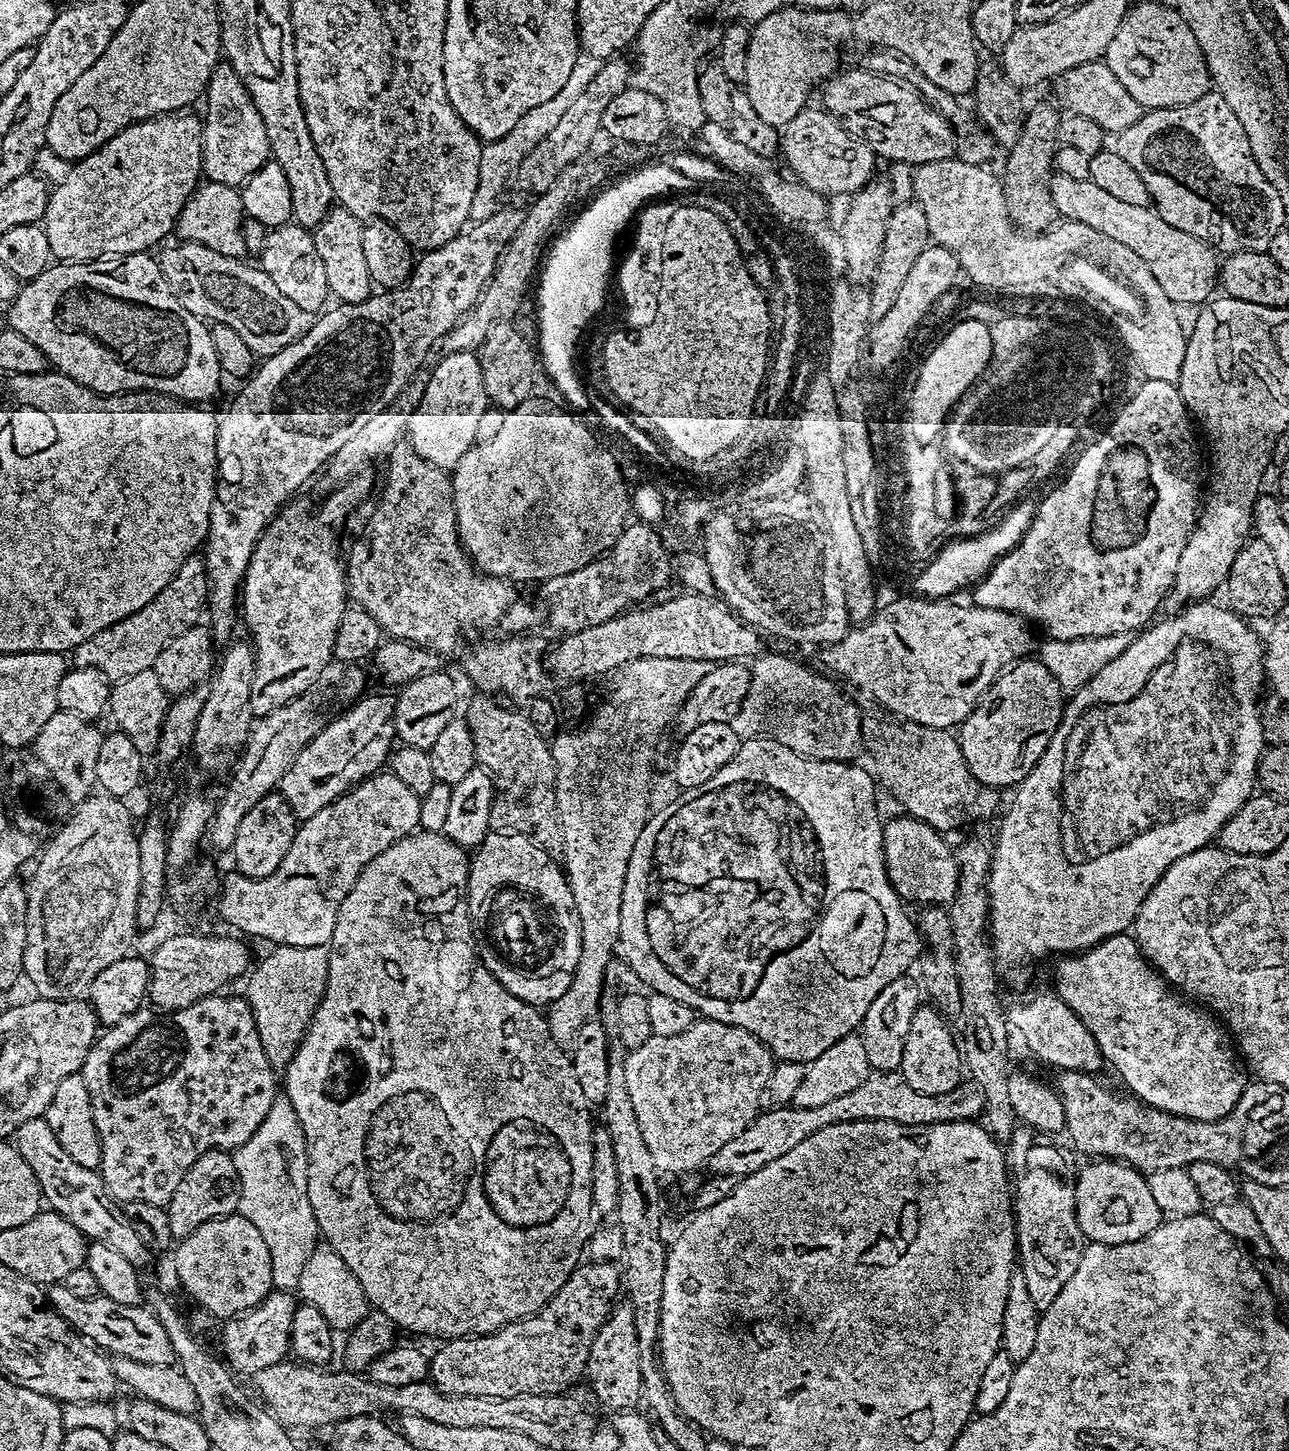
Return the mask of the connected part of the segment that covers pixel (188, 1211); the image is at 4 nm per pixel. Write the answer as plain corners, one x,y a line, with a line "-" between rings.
209,1150
196,1161
171,1202
168,1212
168,1228
176,1238
185,1238
207,1220
233,1215
240,1206
240,1179
232,1156
224,1150

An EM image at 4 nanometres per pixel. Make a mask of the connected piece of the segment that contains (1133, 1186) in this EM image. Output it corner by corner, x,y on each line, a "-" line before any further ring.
1107,1158
1092,1162
1088,1169
1079,1173
1076,1181
1076,1212
1083,1223
1085,1237
1097,1244
1125,1244
1141,1240
1162,1223
1162,1213
1154,1194
1150,1194
1147,1179
1135,1168
1129,1168
1123,1162
1113,1162

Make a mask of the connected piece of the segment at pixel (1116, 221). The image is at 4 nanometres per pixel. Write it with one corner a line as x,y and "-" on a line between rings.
1058,176
1052,182
1052,194
1060,216
1068,222
1078,222
1097,230
1124,249
1133,251
1146,262
1158,286
1165,291
1177,306
1196,304
1200,306
1218,284
1218,264
1216,256
1203,240
1186,236
1174,230
1164,219
1150,208
1128,206
1118,198
1111,197
1106,190
1097,188
1091,181
1081,181

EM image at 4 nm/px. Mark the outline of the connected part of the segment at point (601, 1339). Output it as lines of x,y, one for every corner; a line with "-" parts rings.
631,1303
622,1304
613,1307
612,1315
593,1338
592,1354
586,1369
587,1379
592,1379
593,1394
611,1410
635,1409
640,1400
640,1392
645,1391
634,1310

